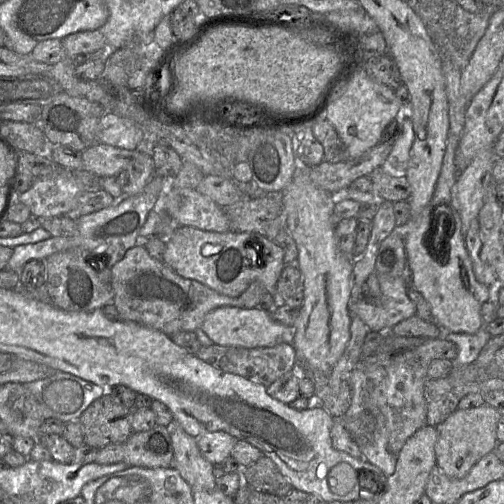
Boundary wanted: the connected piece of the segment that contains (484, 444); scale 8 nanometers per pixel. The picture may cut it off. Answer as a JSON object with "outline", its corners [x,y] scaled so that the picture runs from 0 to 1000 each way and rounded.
{"outline":[[[962,800],[946,810],[905,812],[883,835],[865,845],[869,859],[869,871],[863,881],[867,927],[891,948],[919,948],[958,905],[980,897],[988,883],[984,855],[992,825],[994,815]]]}

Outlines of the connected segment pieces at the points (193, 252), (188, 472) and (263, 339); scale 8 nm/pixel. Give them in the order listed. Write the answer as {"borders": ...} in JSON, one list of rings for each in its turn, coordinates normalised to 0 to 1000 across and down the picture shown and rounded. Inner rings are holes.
{"borders":[[[[353,448],[327,476],[329,492],[321,520],[353,546],[397,560],[421,575],[454,589],[476,587],[500,560],[516,560],[528,579],[546,591],[546,603],[563,599],[552,589],[548,565],[567,528],[563,496],[540,476],[508,460],[442,462],[407,458],[381,448]],[[490,488],[516,492],[522,526],[506,530],[496,520]]],[[[343,831],[331,847],[343,885],[343,927],[381,972],[429,970],[423,921],[411,915],[391,881],[391,869],[371,861]]],[[[438,607],[409,623],[397,655],[427,683],[478,690],[542,688],[552,683],[579,683],[585,655],[546,637],[536,621],[514,611],[482,613]]]]}

